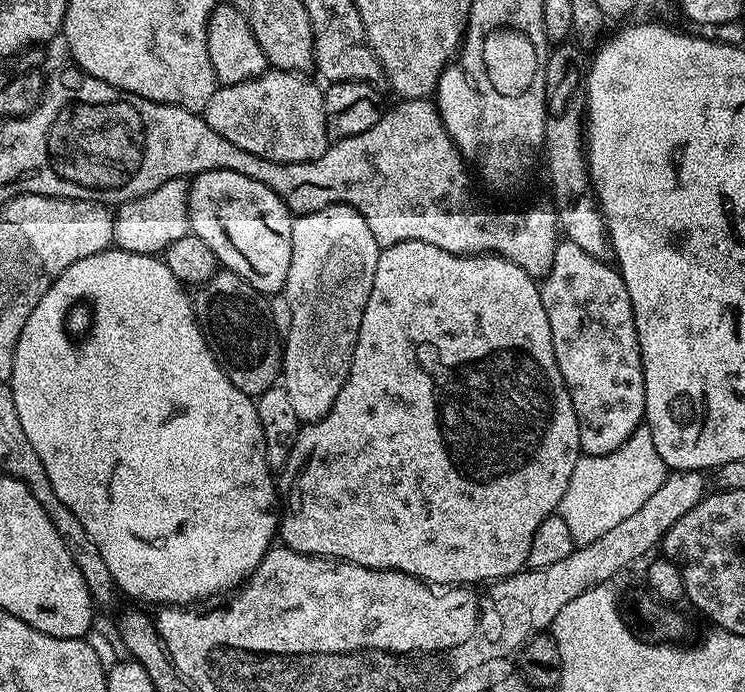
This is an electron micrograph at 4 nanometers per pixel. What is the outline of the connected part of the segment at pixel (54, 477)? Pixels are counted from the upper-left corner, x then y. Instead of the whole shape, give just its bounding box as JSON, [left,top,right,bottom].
[10,246,278,606]

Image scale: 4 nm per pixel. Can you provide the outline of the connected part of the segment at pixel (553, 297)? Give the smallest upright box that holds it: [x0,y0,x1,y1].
[539,238,645,454]

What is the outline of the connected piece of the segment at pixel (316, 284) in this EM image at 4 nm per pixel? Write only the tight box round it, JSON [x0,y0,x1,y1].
[282,204,381,422]

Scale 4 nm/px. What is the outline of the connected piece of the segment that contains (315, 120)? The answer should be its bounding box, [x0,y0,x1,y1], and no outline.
[202,70,330,164]

